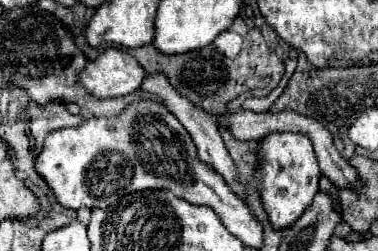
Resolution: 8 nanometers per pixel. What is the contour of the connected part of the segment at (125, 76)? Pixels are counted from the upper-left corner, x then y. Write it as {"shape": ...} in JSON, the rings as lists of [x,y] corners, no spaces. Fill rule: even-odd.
{"shape":[[[110,48],[102,52],[98,60],[88,62],[78,78],[90,94],[104,100],[120,98],[134,90],[140,90],[140,84],[146,78],[146,70],[128,52]]]}

